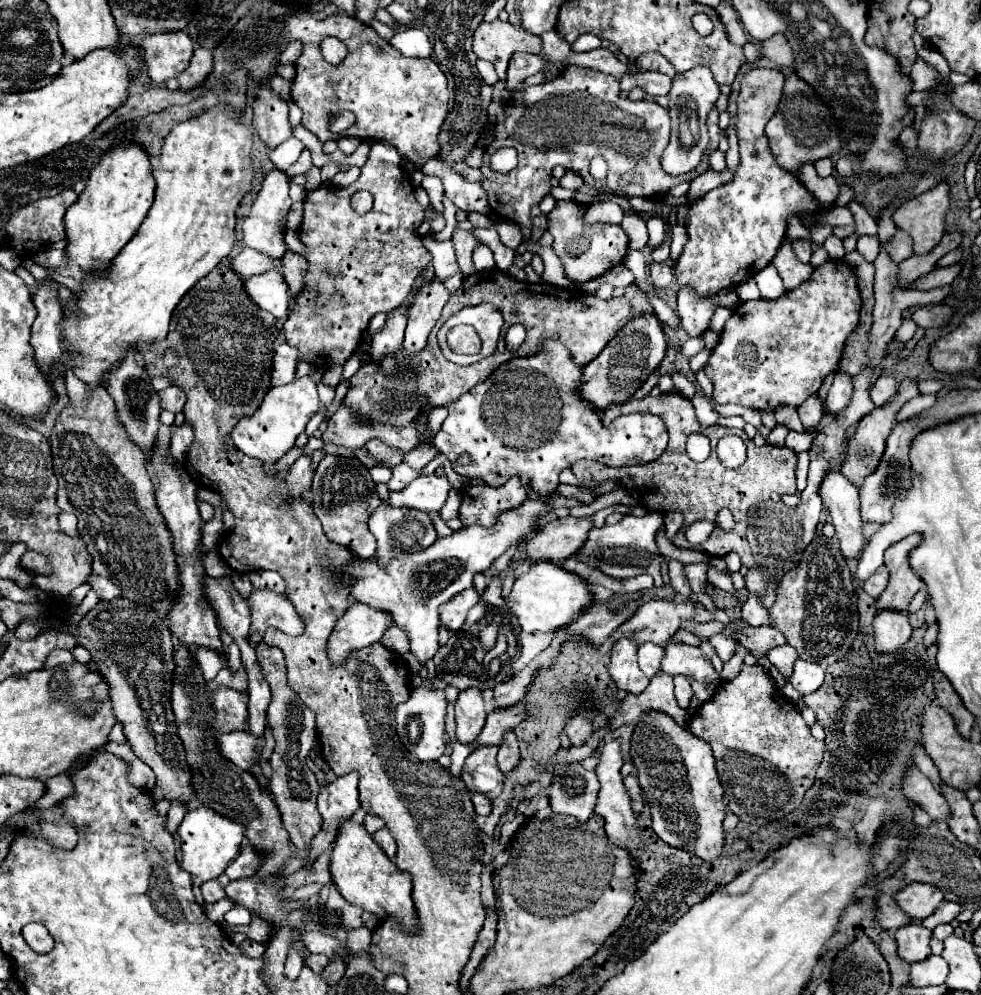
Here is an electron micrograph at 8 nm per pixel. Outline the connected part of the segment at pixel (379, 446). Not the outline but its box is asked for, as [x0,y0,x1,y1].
[364,439,404,469]

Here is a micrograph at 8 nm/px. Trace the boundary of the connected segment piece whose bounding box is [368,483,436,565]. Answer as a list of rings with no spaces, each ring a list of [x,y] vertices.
[[[380,483],[376,487],[376,493],[380,498],[380,507],[372,513],[368,525],[370,525],[370,531],[372,535],[376,537],[378,541],[378,551],[376,555],[382,557],[382,565],[386,565],[388,559],[396,557],[396,555],[404,555],[404,553],[414,553],[414,551],[420,551],[420,549],[426,549],[434,543],[436,539],[436,529],[434,529],[434,523],[430,519],[430,513],[424,513],[424,511],[416,511],[416,509],[392,509],[390,505],[387,505],[389,499],[389,489]]]

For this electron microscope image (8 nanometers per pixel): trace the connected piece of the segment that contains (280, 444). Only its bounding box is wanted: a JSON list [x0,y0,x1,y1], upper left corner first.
[232,377,320,463]

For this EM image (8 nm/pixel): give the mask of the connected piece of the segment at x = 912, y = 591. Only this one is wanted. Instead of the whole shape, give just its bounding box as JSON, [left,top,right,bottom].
[874,535,924,611]

